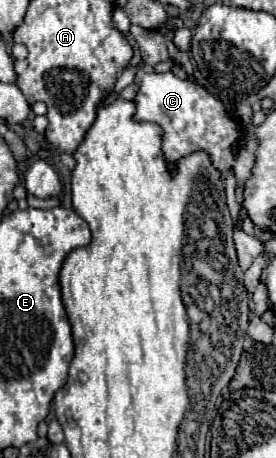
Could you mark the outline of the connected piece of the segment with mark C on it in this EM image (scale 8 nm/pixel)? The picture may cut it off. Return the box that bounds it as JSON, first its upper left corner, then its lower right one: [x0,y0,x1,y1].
[133,65,241,173]

